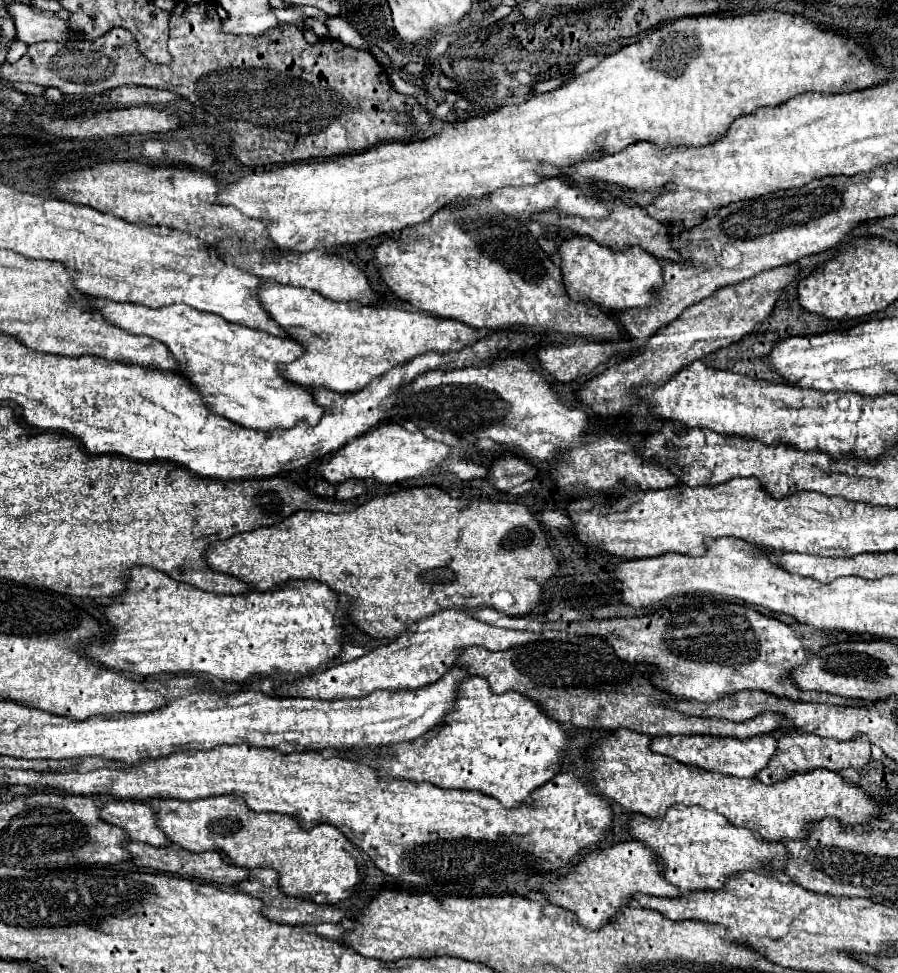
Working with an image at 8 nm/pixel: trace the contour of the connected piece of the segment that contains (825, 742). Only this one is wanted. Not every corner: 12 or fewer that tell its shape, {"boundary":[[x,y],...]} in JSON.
{"boundary":[[790,731],[756,775],[762,783],[812,771],[862,769],[870,741]]}

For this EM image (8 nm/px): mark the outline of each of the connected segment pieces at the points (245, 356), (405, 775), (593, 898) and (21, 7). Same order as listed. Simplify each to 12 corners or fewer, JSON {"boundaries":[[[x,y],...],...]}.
{"boundaries":[[[88,297],[164,343],[220,417],[256,431],[324,409],[278,373],[292,339],[168,305]],[[464,677],[442,723],[380,773],[518,807],[570,737],[520,693]],[[640,841],[592,851],[540,885],[588,929],[634,893],[680,895]],[[10,3],[16,39],[68,41],[68,25],[50,11]]]}

